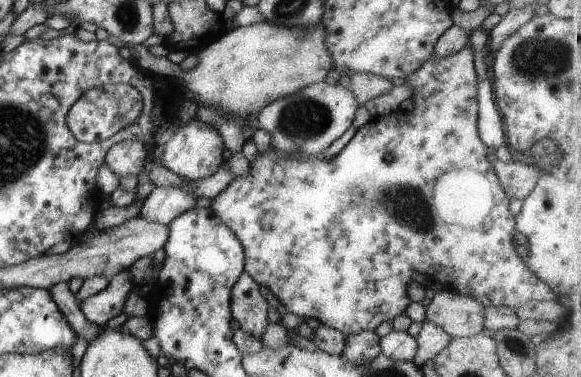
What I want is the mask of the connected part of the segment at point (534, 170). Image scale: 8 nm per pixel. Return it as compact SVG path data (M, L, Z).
M495 160L492 166L499 180L499 185L512 201L513 199L525 199L529 195L537 183L544 162L533 167L513 160L508 162Z

